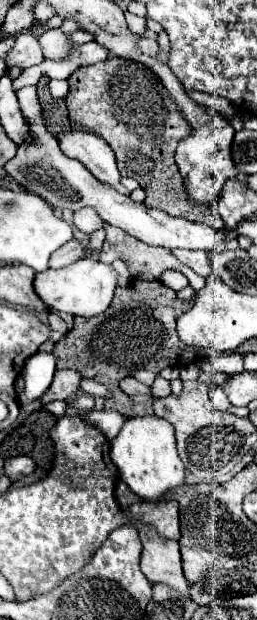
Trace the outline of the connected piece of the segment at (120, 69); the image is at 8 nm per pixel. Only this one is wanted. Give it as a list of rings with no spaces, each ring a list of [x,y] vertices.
[[[107,57],[101,63],[79,67],[69,77],[69,95],[65,97],[69,109],[71,129],[83,133],[95,133],[115,153],[117,167],[123,177],[133,177],[147,193],[145,205],[163,209],[167,215],[185,217],[189,221],[205,221],[211,211],[195,207],[185,193],[183,177],[175,165],[175,149],[183,135],[189,133],[189,123],[177,113],[175,103],[169,99],[169,123],[167,105],[169,97],[161,81],[141,63],[129,59]]]

